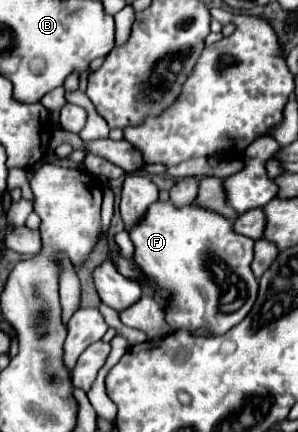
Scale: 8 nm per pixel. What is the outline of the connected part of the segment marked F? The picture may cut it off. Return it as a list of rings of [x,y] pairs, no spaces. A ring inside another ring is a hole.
[[[154,201],[128,233],[134,243],[134,261],[160,287],[172,293],[166,309],[166,323],[174,331],[194,331],[204,327],[214,335],[222,335],[238,325],[252,309],[258,295],[258,281],[250,269],[254,259],[254,239],[234,233],[232,219],[196,203],[174,207],[170,201]],[[214,257],[230,271],[222,283],[222,291],[208,269],[208,263]]]

